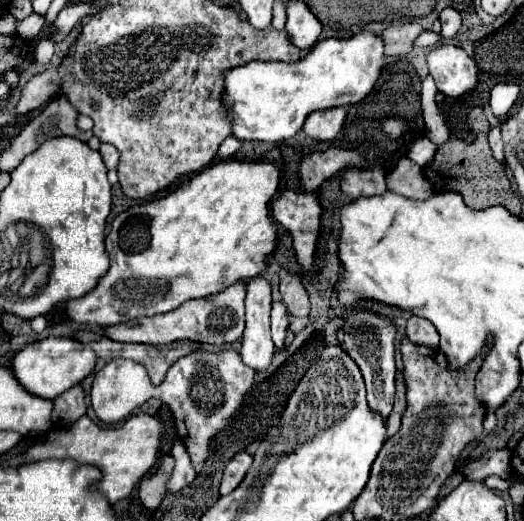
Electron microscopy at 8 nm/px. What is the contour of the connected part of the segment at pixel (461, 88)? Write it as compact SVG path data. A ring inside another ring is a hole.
M436 45L428 53L430 75L440 93L460 97L478 85L478 69L474 59L456 45Z

